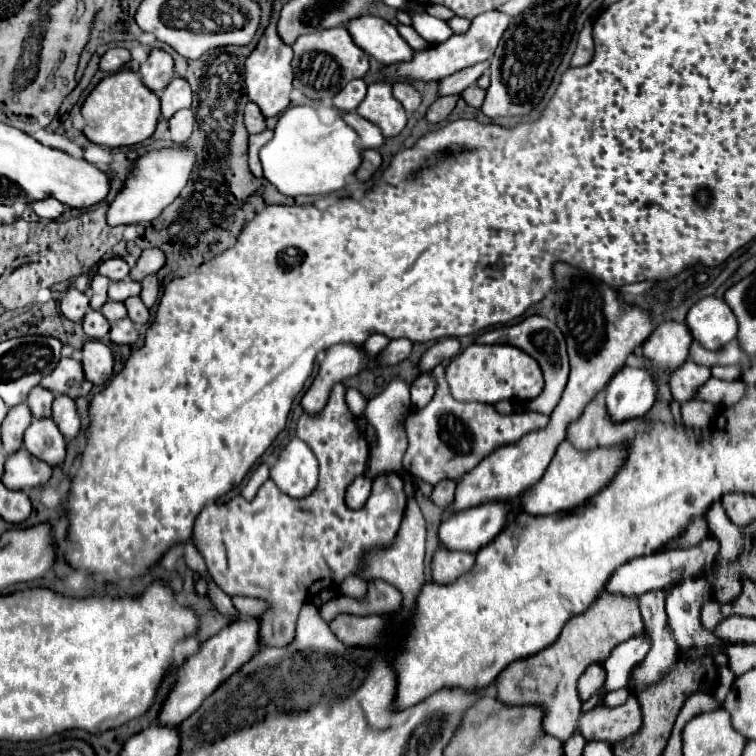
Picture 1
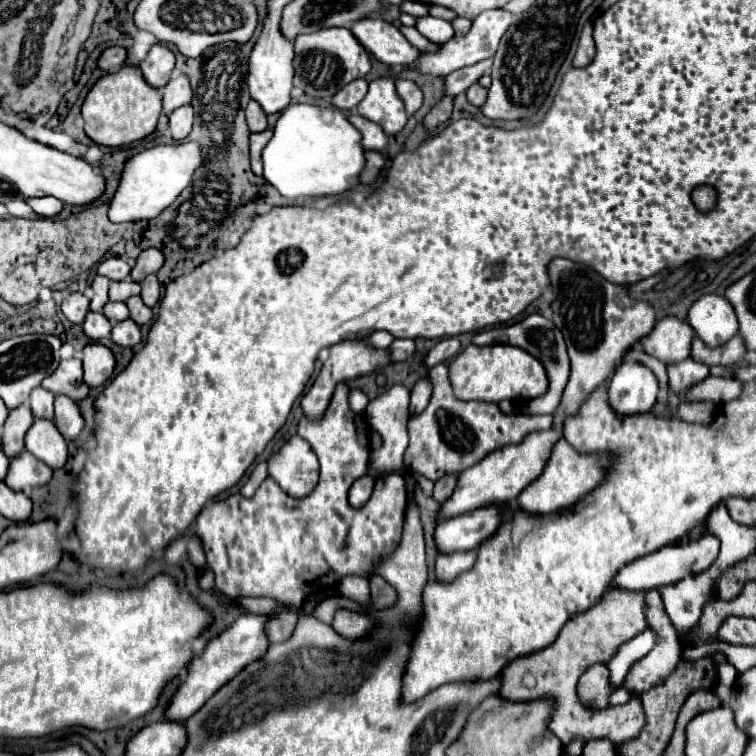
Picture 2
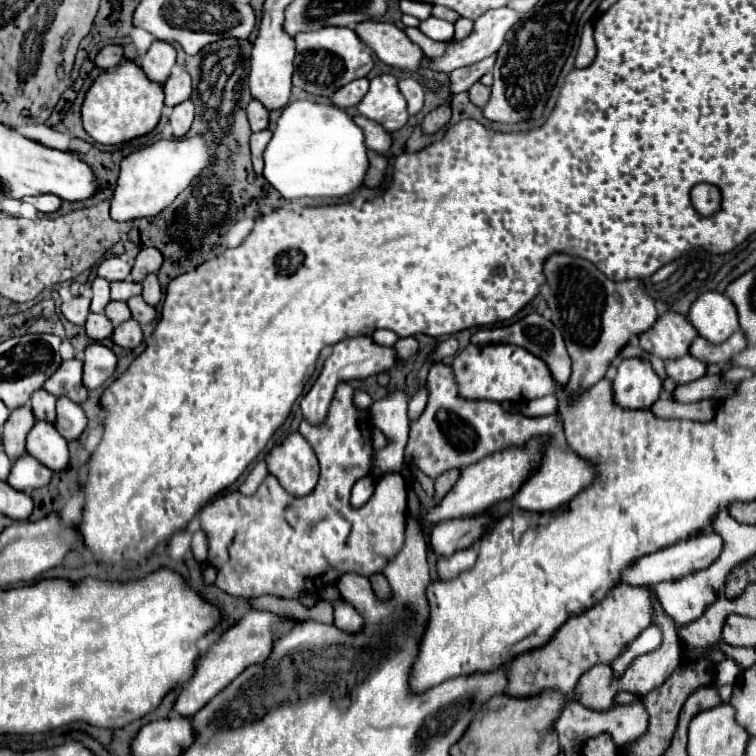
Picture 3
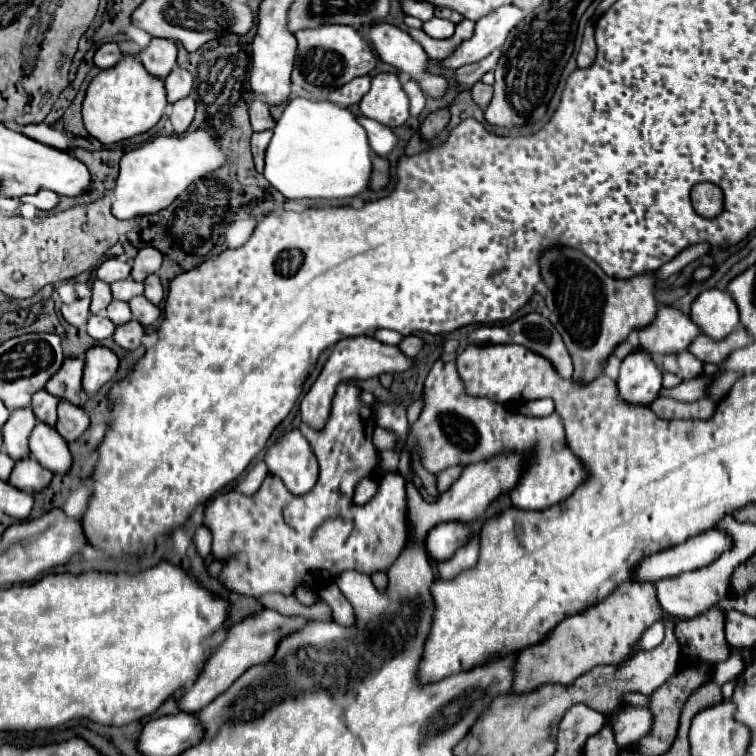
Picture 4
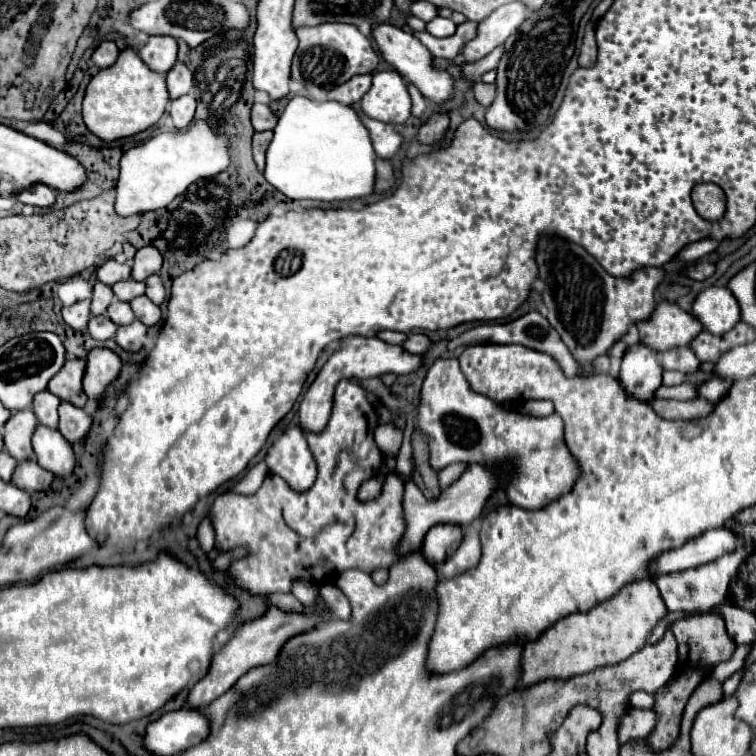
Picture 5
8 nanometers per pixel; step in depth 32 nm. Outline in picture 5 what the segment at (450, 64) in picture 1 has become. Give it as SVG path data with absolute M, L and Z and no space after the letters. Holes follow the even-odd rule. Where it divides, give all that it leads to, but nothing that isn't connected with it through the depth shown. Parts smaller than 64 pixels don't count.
M510 2L496 8L486 20L478 24L478 36L464 46L464 52L456 58L456 64L476 62L500 46L508 36L516 34L516 28L528 18L530 10L520 2Z

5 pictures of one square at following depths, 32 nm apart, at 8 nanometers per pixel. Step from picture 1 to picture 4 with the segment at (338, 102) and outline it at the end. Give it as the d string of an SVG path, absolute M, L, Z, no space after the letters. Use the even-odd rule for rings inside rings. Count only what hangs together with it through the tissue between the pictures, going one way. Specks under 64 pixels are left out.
M358 76L348 84L332 90L328 94L328 100L340 106L352 106L352 104L358 104L368 90L370 90L370 76Z

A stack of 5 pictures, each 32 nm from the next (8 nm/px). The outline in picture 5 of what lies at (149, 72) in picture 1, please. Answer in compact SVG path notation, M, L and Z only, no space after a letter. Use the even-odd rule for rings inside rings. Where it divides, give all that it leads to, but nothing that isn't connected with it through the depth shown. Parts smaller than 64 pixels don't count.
M150 36L146 46L140 48L140 58L148 64L148 68L156 72L168 72L176 62L178 40L172 36Z

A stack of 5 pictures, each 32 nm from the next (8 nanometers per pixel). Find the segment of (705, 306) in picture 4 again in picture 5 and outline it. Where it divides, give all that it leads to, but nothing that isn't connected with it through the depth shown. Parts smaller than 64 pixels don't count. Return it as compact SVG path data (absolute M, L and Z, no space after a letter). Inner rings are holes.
M710 286L694 300L692 314L702 322L704 330L720 336L740 320L740 306L726 286Z

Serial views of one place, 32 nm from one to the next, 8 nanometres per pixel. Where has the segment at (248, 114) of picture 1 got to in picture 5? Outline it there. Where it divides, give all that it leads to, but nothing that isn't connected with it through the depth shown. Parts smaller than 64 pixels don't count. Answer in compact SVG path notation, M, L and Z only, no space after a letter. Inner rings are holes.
M256 102L252 106L252 126L254 130L262 132L262 130L274 130L278 122L278 116L270 110L268 104L262 104L262 102Z

